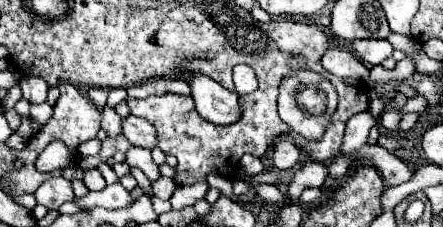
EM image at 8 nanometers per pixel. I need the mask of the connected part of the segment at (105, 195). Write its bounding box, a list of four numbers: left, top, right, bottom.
[73,183,133,209]

